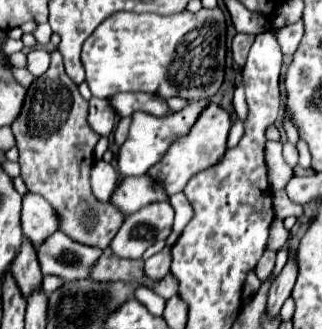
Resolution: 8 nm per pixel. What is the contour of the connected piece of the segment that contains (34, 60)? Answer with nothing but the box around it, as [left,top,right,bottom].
[27,48,50,76]

